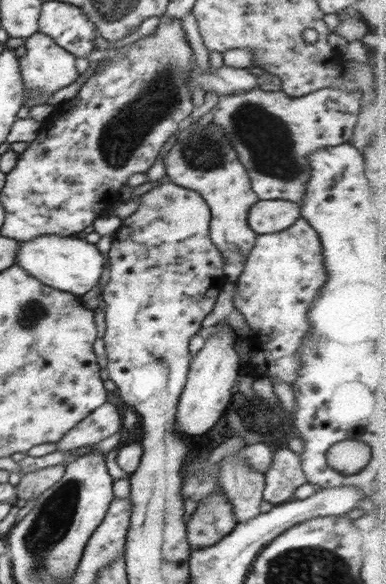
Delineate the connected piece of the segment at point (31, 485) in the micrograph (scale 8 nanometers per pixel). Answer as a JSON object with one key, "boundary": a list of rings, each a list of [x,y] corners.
{"boundary":[[[59,463],[55,466],[22,474],[19,483],[16,485],[18,498],[23,498],[26,501],[36,499],[37,496],[56,484],[62,478],[64,472],[64,464]]]}

